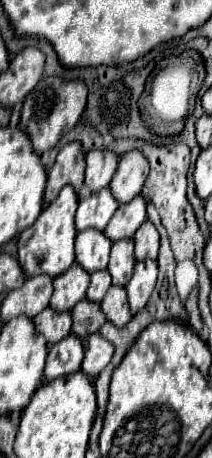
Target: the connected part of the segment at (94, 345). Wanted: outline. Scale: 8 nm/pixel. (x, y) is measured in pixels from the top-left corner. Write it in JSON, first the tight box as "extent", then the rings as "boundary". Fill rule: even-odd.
{"extent":[81,333,115,379],"boundary":[[[93,333],[85,337],[85,359],[83,359],[81,369],[91,379],[95,379],[103,371],[103,367],[111,361],[113,353],[115,353],[113,343],[107,341],[101,333]]]}

